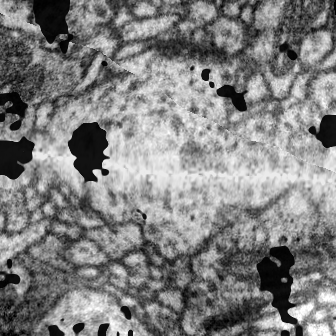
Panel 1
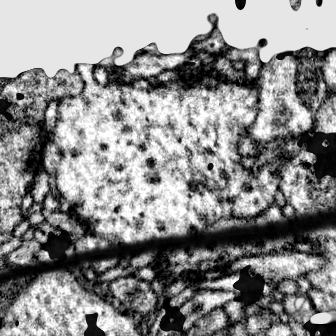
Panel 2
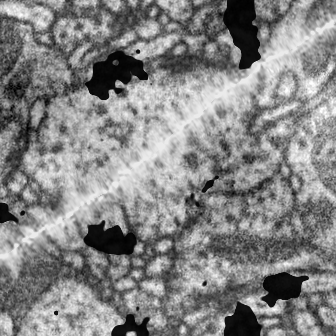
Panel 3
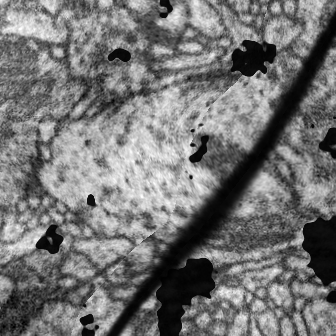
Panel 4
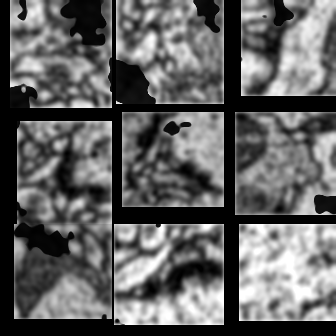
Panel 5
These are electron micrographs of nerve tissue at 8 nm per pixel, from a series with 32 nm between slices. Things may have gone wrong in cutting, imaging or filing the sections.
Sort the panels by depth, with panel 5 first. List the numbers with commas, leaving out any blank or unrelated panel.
5, 2, 3, 1, 4

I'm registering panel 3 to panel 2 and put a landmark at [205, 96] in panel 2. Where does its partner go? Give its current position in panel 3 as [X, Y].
[193, 83]

